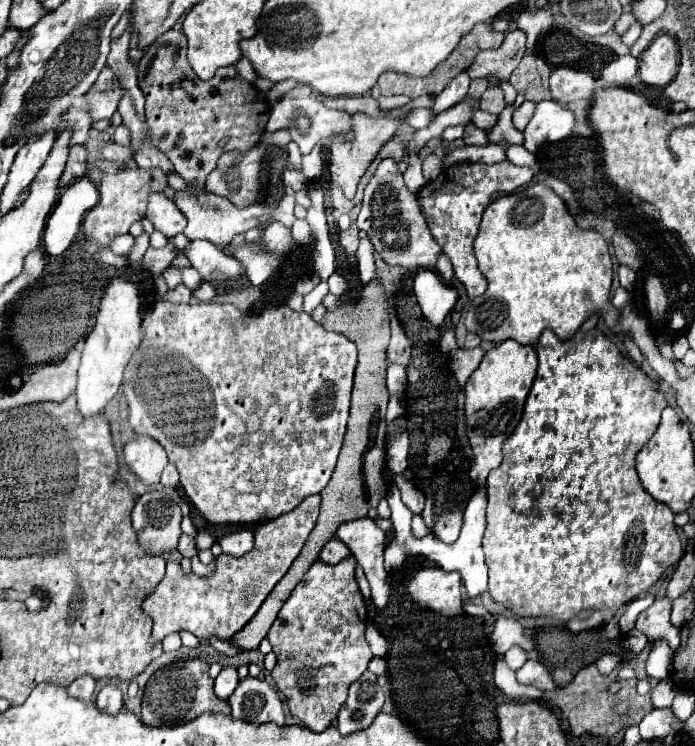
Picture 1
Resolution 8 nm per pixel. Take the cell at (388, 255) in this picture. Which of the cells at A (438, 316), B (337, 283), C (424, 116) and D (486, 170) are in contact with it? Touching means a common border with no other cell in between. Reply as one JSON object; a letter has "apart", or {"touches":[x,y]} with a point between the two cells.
{"A":{"touches":[425,268]},"B":"apart","C":"apart","D":{"touches":[427,225]}}

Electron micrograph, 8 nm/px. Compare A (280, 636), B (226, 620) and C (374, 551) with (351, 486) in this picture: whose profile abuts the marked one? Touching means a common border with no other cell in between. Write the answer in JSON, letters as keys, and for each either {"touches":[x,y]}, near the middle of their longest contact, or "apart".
{"A":{"touches":[289,596]},"B":{"touches":[287,569]},"C":{"touches":[346,522]}}

